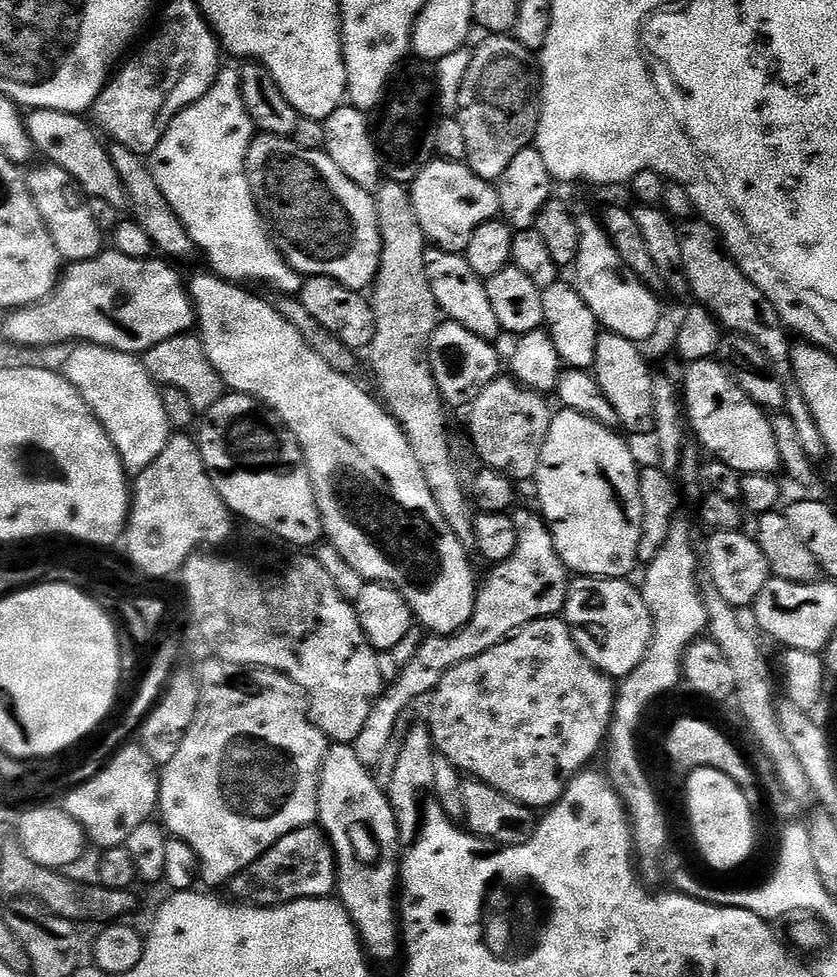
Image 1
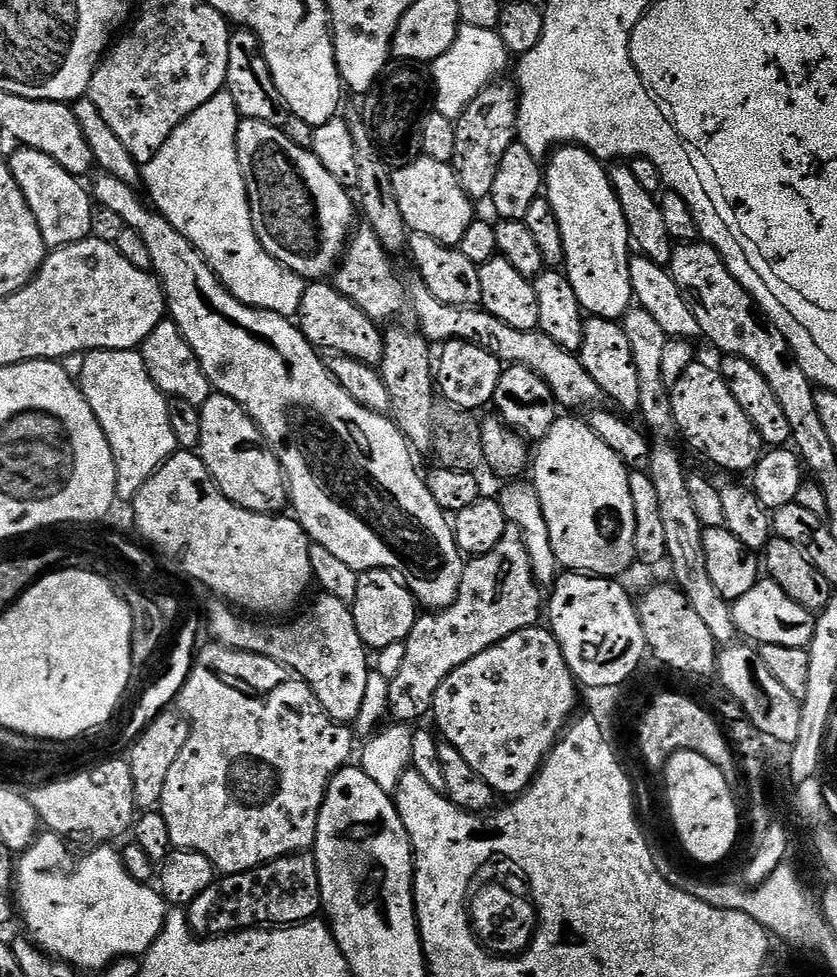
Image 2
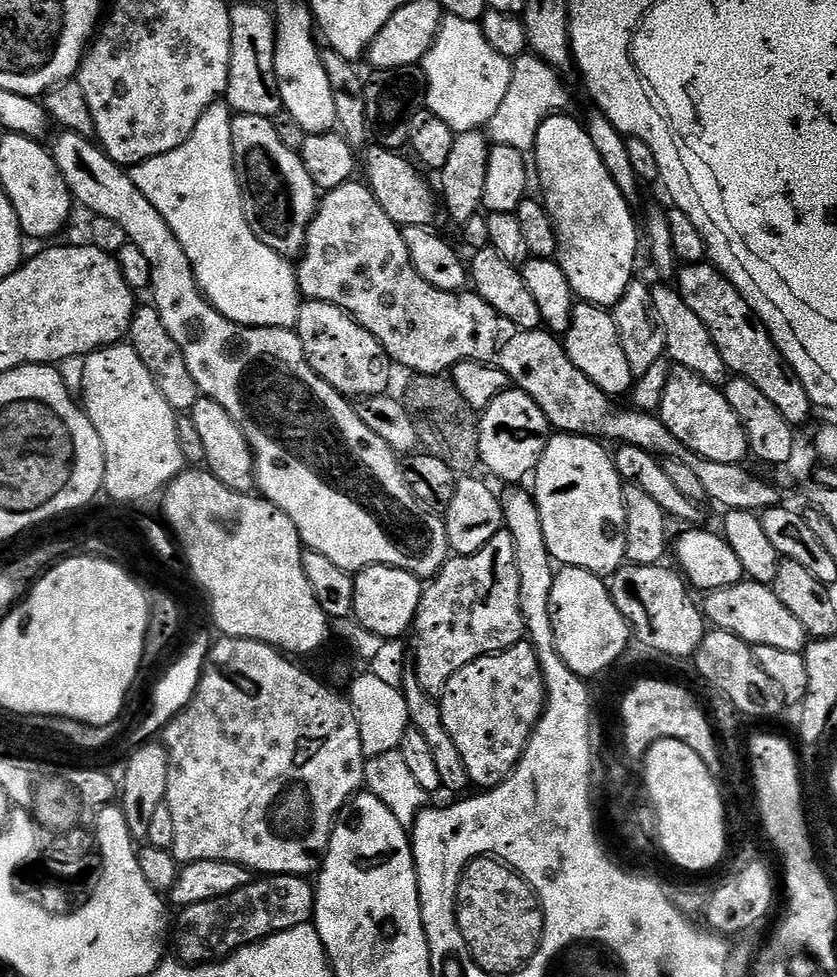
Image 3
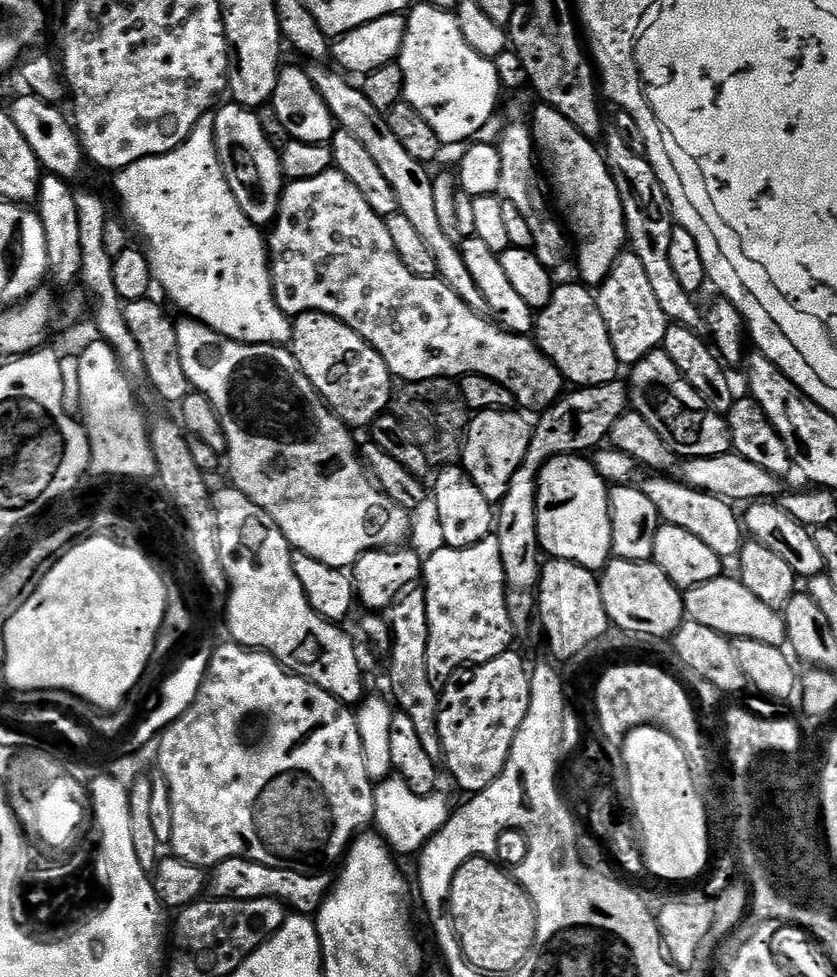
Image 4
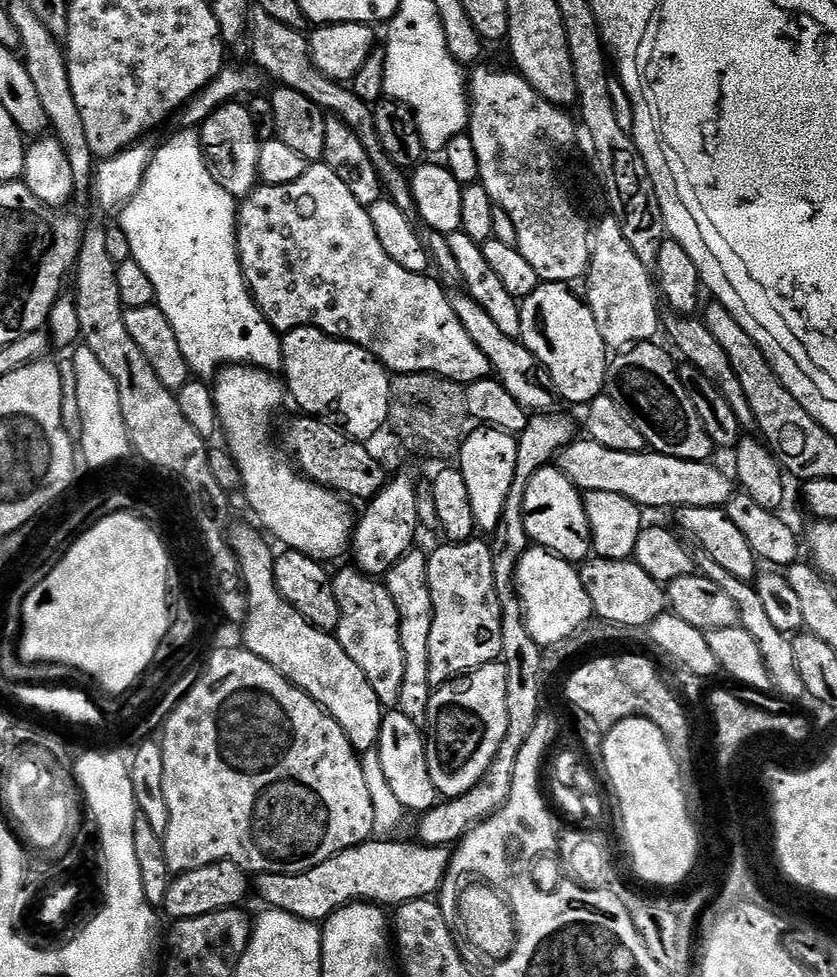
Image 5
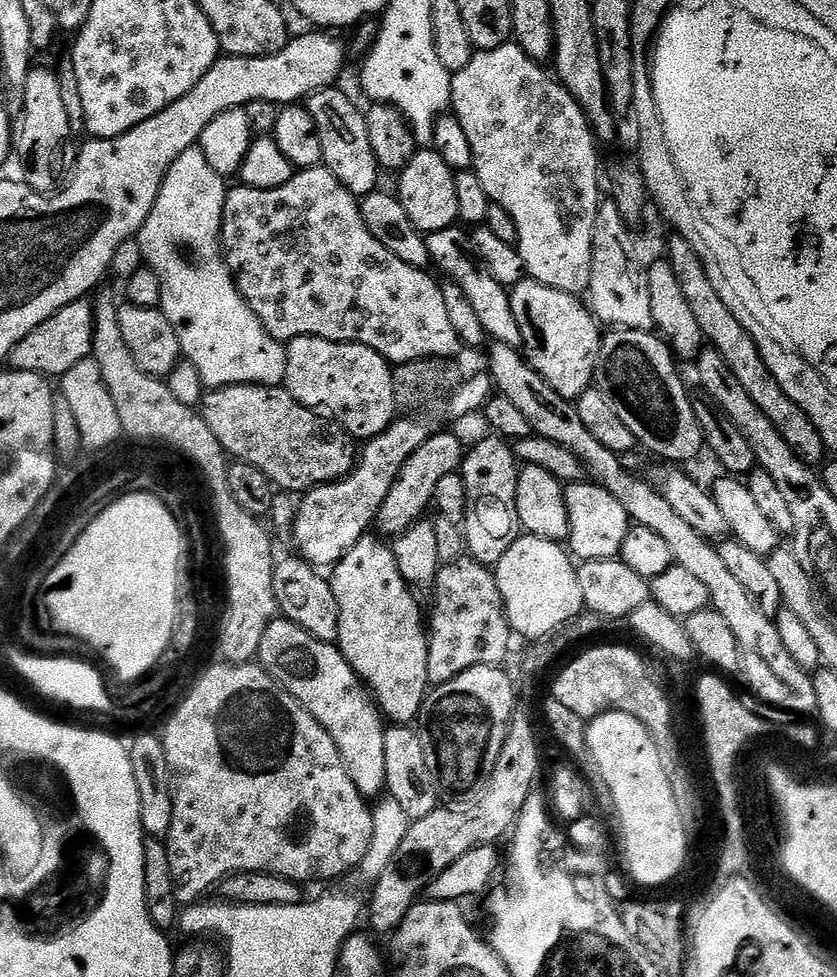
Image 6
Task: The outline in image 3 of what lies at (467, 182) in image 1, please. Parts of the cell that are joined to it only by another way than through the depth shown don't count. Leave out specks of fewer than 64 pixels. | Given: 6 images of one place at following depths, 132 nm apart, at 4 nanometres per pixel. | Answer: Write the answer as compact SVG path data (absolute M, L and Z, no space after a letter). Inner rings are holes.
M379 146L372 147L363 153L365 156L362 156L362 172L368 175L366 183L378 198L382 210L386 210L386 214L395 224L400 225L401 229L428 228L436 216L438 196L435 191L432 193L431 186L424 181L425 173L407 155L400 156L404 154L399 151Z

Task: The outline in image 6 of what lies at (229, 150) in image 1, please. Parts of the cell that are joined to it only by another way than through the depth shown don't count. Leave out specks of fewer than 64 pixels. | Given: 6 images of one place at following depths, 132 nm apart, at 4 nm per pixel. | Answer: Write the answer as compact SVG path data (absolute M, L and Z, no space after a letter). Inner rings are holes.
M199 146L187 148L174 162L174 166L170 166L158 198L139 230L140 249L145 265L154 269L162 282L162 302L159 309L166 314L166 318L170 318L178 334L183 359L196 367L205 389L233 387L236 384L259 384L265 388L278 388L286 378L288 353L285 345L274 339L264 329L262 322L258 322L250 306L240 296L240 291L228 273L227 264L222 262L220 227L227 197L225 177L219 176L210 167L210 162L206 162L206 154L202 154ZM184 252L189 252L196 264L191 264L184 257Z

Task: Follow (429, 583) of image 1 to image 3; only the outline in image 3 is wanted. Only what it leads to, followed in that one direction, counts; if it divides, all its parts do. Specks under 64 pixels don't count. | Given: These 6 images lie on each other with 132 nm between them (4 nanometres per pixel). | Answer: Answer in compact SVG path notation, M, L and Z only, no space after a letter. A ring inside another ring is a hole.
M61 131L59 135L60 137L53 144L50 144L50 151L62 178L66 178L66 186L72 191L73 201L79 207L81 204L84 208L93 208L91 211L95 215L111 218L112 221L118 222L118 226L122 226L122 230L126 230L128 243L138 246L138 250L142 250L142 254L146 254L152 271L151 303L158 310L158 314L162 314L162 323L166 326L166 331L170 334L170 338L174 338L174 342L178 342L178 350L182 350L182 358L186 358L186 366L190 366L190 374L194 374L194 382L198 382L201 393L207 399L218 402L218 406L222 406L222 410L226 410L226 414L230 414L230 418L234 418L234 422L242 430L244 437L248 439L248 445L252 447L252 455L256 457L255 487L258 489L259 495L274 506L281 508L290 518L290 522L294 522L294 526L300 535L300 543L304 545L305 549L318 554L326 554L326 558L330 558L330 562L334 562L334 566L342 566L342 570L353 574L375 564L386 564L389 568L401 568L407 572L413 572L421 578L437 576L444 569L445 562L450 559L450 549L443 519L416 501L410 486L406 486L406 478L404 471L400 469L397 453L393 452L390 446L386 446L386 442L382 442L382 438L378 438L378 434L374 434L374 430L370 430L370 426L366 426L362 422L362 418L358 418L349 397L343 396L338 390L334 390L334 386L326 383L312 369L306 358L306 350L302 350L302 342L296 336L295 331L291 328L243 328L238 322L230 322L230 318L222 315L205 298L204 293L200 290L200 285L196 283L196 275L192 269L190 258L186 258L184 248L178 242L178 238L174 238L174 230L170 230L166 218L162 218L162 214L158 214L158 210L154 210L150 198L146 198L146 194L142 194L142 190L138 190L138 186L134 186L131 175L121 165L112 161L104 153L99 143L93 142L89 137L65 131Z

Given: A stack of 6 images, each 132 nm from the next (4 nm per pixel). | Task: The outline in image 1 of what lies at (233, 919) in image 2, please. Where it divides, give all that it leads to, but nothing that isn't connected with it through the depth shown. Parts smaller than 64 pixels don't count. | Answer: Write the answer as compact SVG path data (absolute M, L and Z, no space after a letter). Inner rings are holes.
M316 826L291 832L286 838L274 842L262 858L238 873L230 881L231 888L237 901L253 908L278 908L296 900L331 897L336 892L336 855L332 843Z

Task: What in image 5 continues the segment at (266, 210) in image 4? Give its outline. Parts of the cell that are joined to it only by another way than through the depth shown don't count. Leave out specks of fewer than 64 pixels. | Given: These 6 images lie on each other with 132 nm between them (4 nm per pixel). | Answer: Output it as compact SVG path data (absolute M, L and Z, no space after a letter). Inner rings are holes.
M240 102L223 104L210 118L199 125L200 145L204 151L204 161L208 164L210 174L226 189L231 196L243 198L257 187L258 154L261 141L256 138L254 121L250 118L247 107Z

